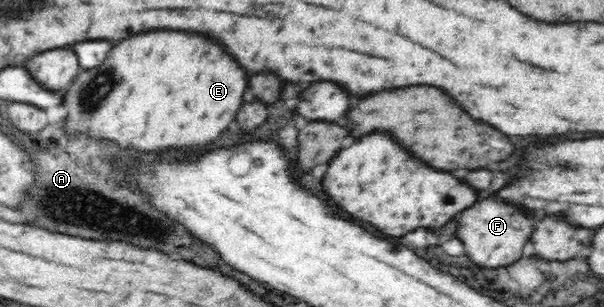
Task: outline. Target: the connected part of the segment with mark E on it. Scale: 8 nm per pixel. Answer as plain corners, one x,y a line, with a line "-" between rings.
148,32
126,38
110,50
104,68
112,70
116,78
132,82
96,82
96,68
80,74
63,94
62,104
68,110
64,132
70,136
86,134
138,154
156,154
168,150
190,152
214,142
214,138
218,138
234,120
236,112
243,105
244,90
247,90
246,72
214,40
198,34

